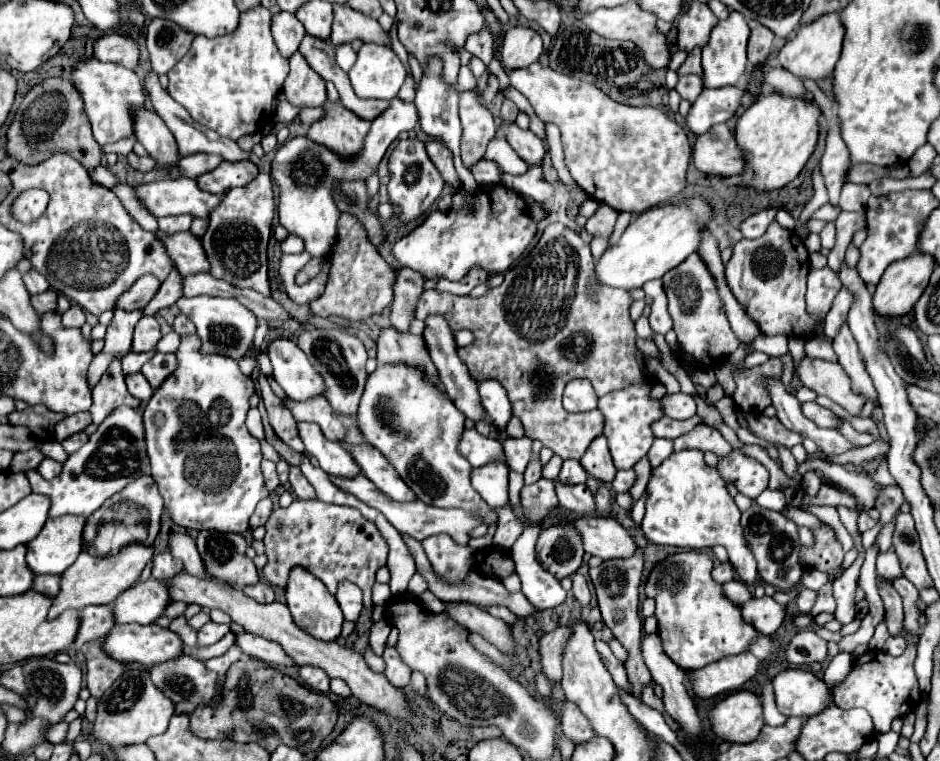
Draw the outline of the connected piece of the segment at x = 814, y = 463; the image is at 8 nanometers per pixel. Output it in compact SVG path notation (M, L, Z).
M809 458L797 466L799 476L805 476L811 470L817 472L823 480L829 480L829 484L837 484L837 488L855 496L855 510L857 512L867 512L867 510L875 508L875 500L881 494L881 486L875 480L861 476L861 474L847 472L843 466L827 464L819 458Z

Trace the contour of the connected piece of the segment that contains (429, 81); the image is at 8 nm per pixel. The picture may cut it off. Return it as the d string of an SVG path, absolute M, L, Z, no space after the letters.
M431 56L427 60L427 66L423 68L423 76L419 80L417 86L417 110L419 110L419 122L423 132L433 138L433 140L441 140L451 150L454 156L454 166L456 172L462 182L462 185L473 188L473 194L476 192L479 185L475 181L471 172L463 166L460 155L460 141L462 136L461 122L457 116L457 108L459 108L459 94L473 88L475 86L475 76L471 74L471 70L467 66L459 68L459 76L457 76L457 84L445 84L445 80L441 80L441 60L437 60L437 56Z

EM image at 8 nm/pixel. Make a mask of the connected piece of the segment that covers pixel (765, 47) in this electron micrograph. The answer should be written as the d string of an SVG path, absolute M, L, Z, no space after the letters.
M749 20L749 28L751 28L751 36L749 36L749 48L747 48L747 56L749 62L765 62L769 58L771 52L771 44L773 44L773 32L769 32L769 28L765 28L763 24L757 24L755 20Z

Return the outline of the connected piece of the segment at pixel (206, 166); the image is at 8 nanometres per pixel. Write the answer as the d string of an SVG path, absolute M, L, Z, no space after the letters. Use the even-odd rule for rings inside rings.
M193 154L193 156L183 156L179 160L179 166L181 166L183 176L197 178L197 176L205 174L207 170L217 168L221 162L223 162L223 158L217 154Z

